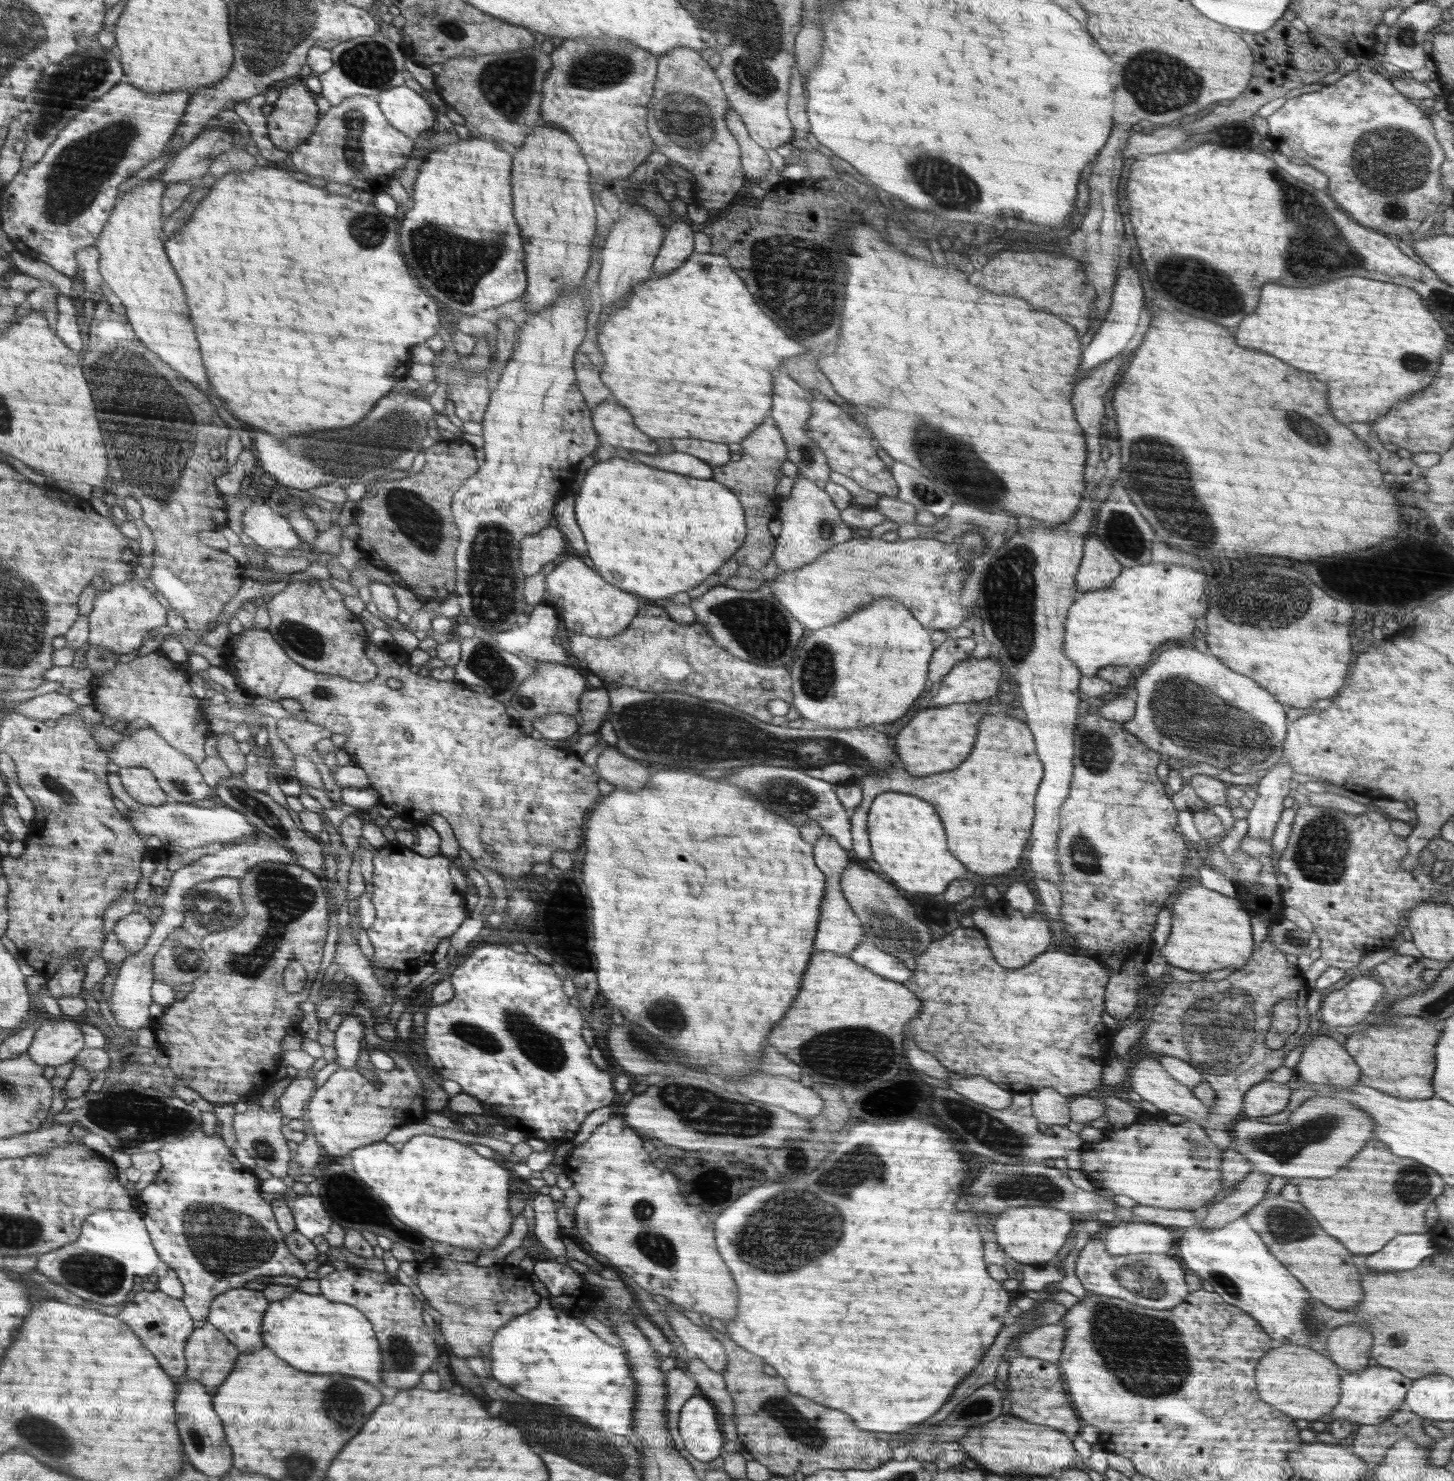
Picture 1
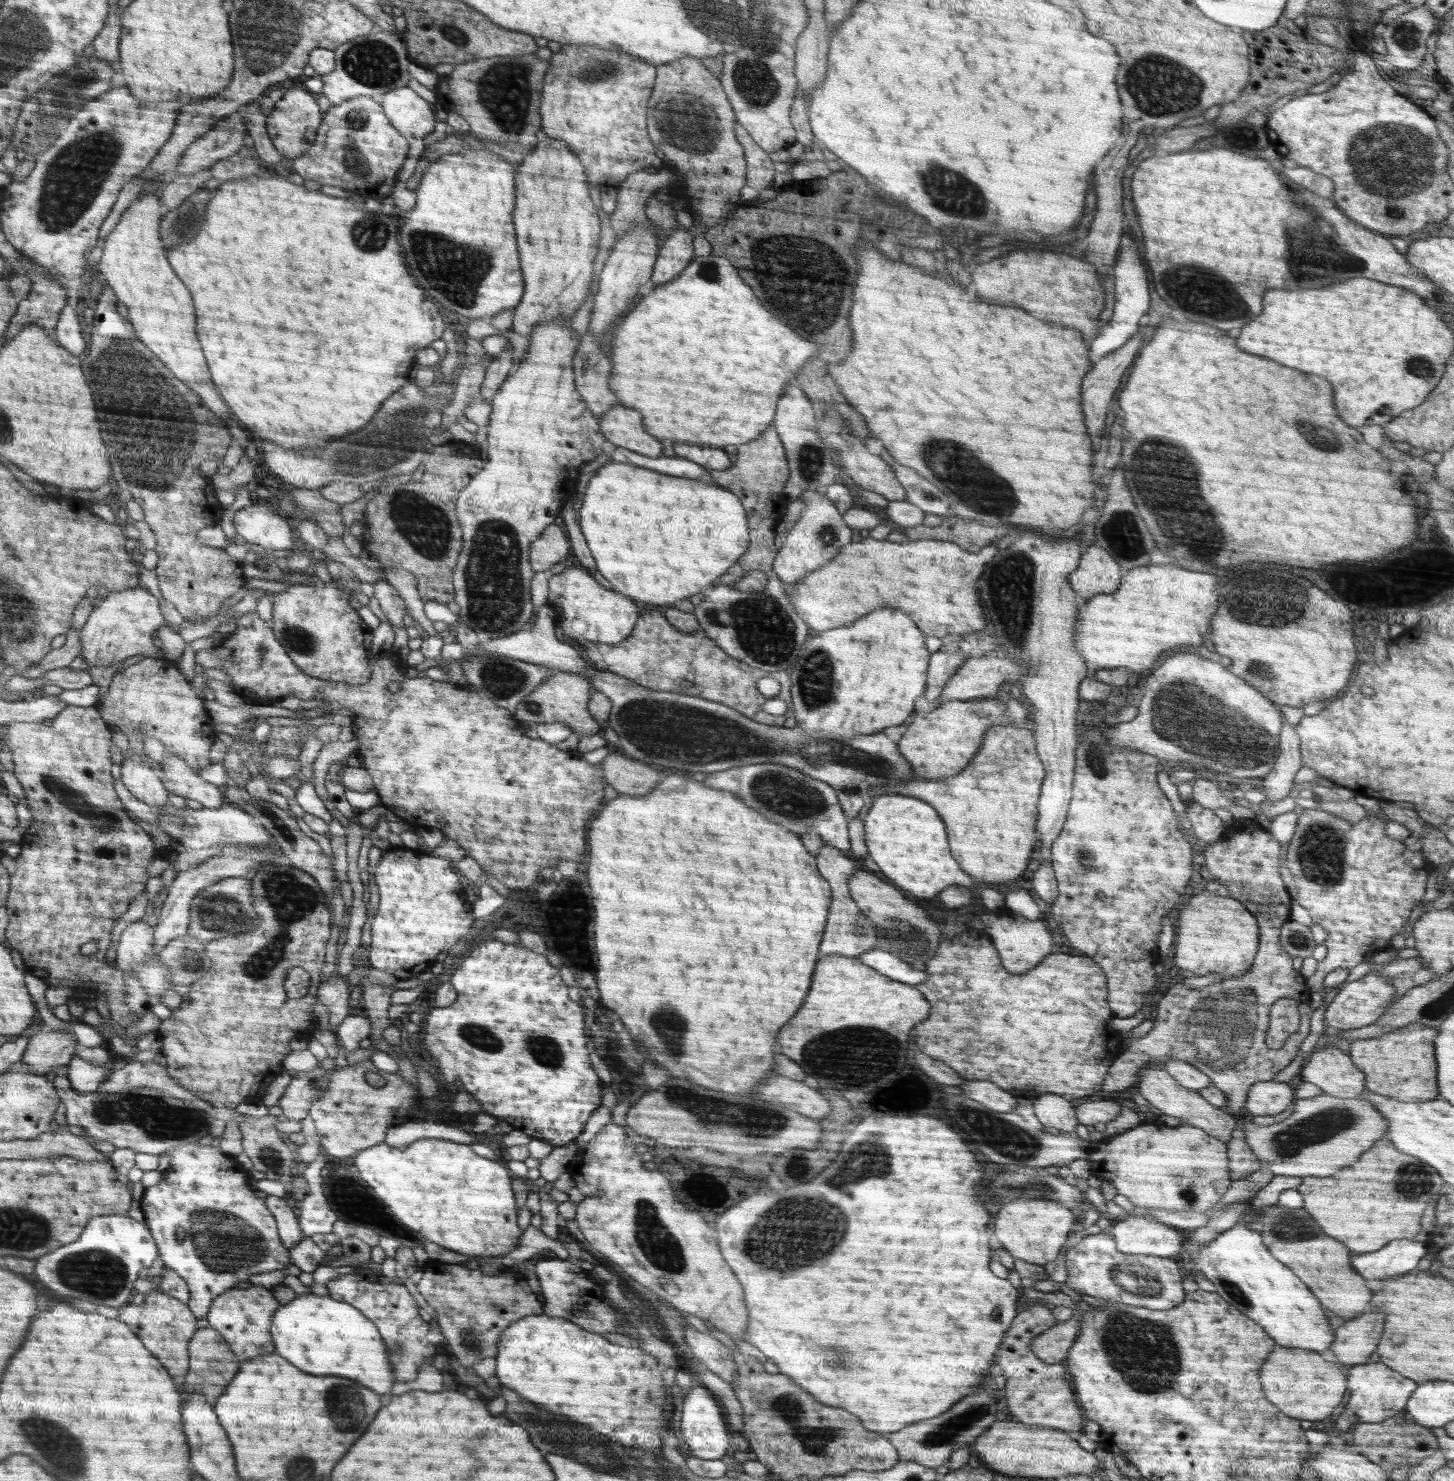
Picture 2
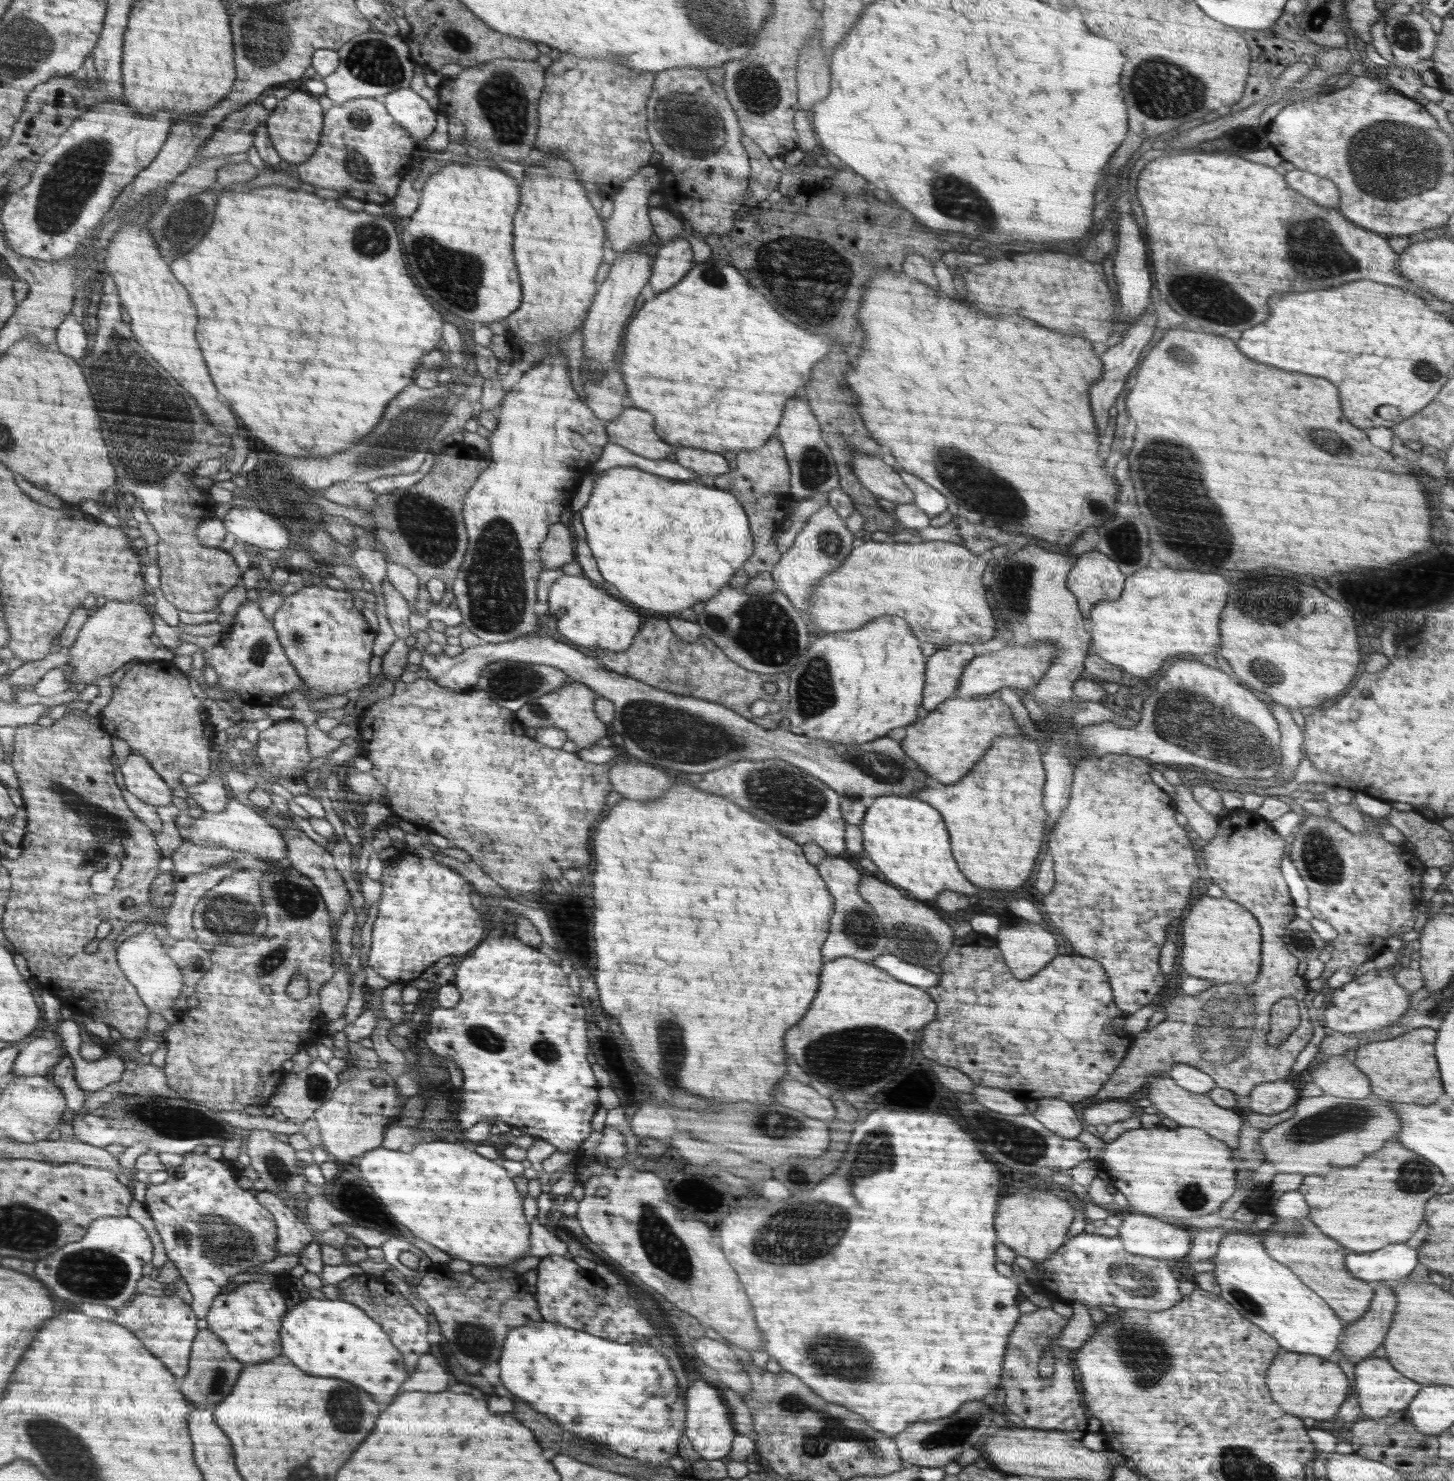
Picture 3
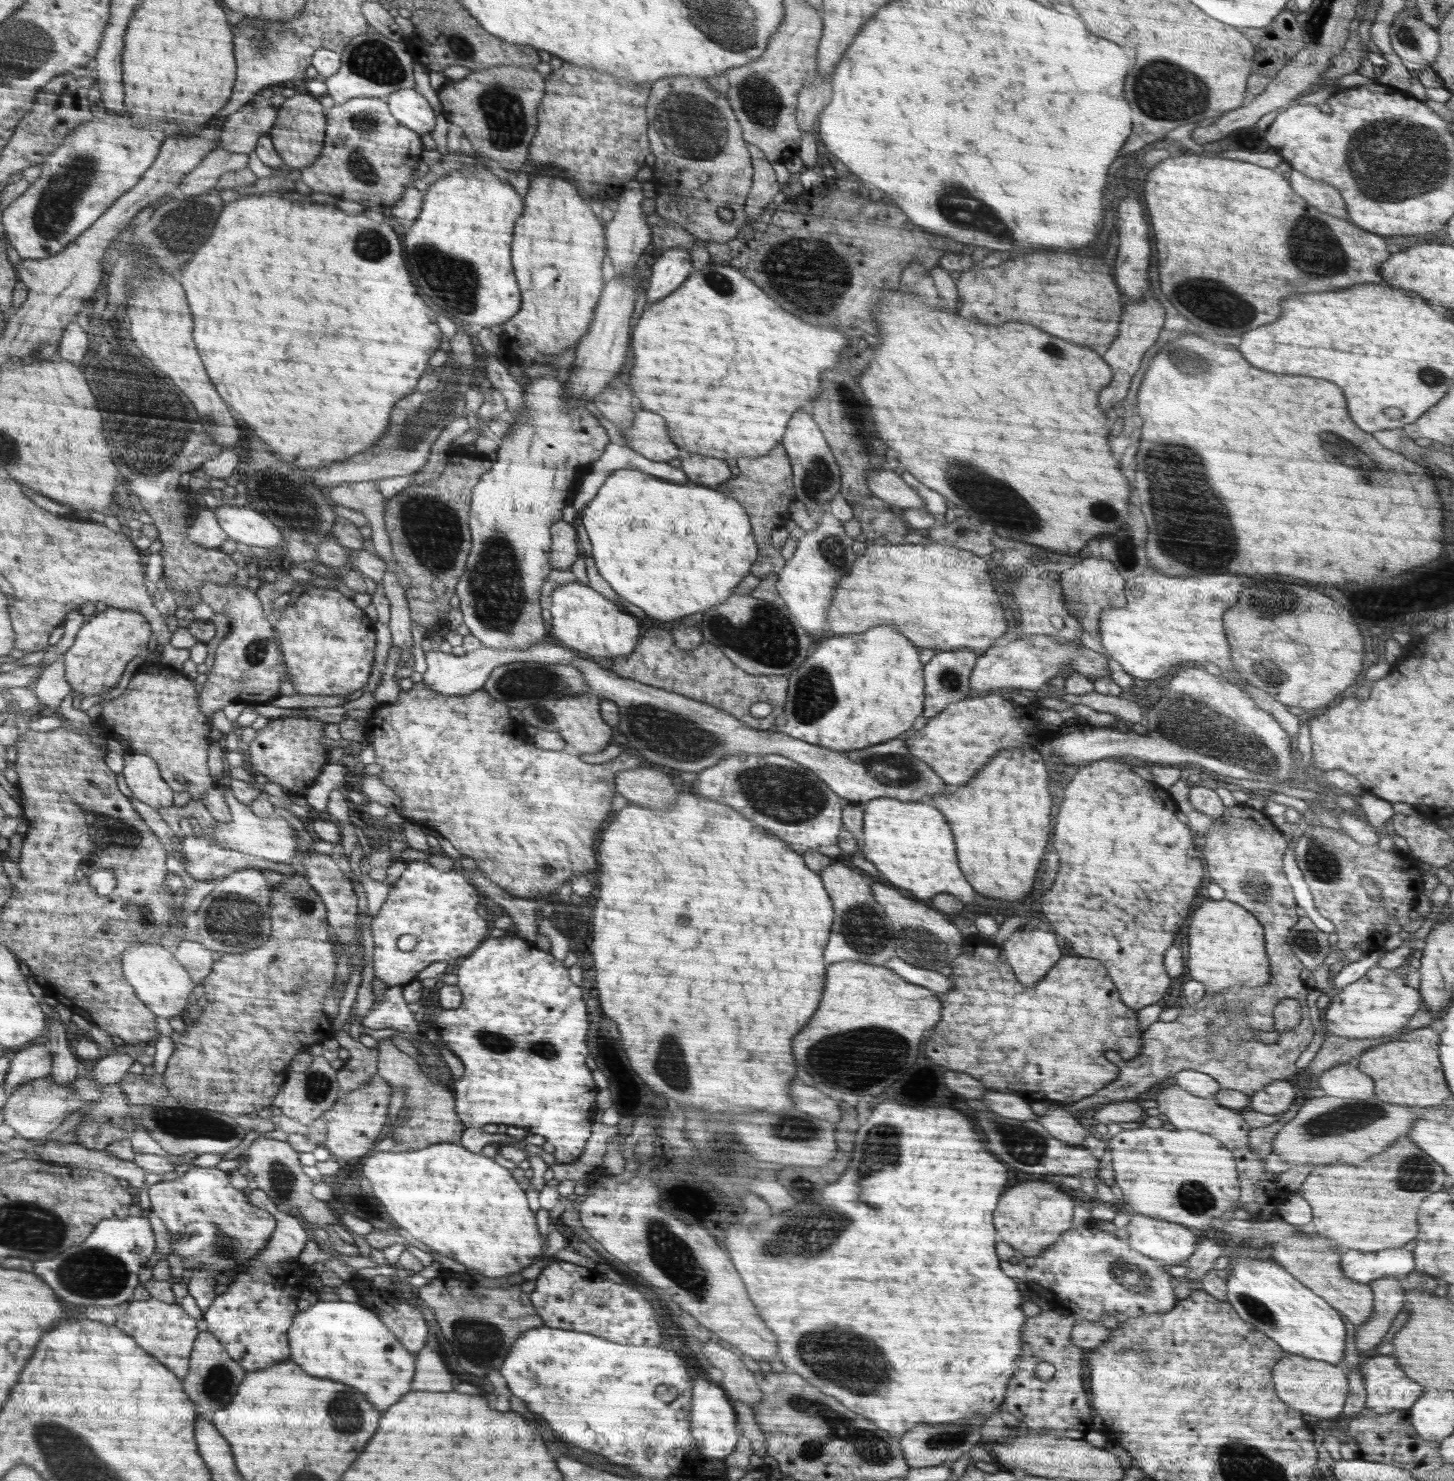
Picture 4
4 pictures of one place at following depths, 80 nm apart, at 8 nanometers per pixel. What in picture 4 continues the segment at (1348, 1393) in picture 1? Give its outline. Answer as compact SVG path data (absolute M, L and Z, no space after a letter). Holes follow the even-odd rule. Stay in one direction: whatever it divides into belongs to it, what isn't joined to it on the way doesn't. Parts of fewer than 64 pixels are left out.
M1379 1354L1367 1355L1361 1359L1360 1368L1362 1369L1367 1397L1365 1400L1365 1411L1370 1410L1370 1413L1388 1414L1393 1410L1410 1409L1422 1396L1424 1388L1415 1380L1408 1378L1404 1374L1404 1370L1400 1368L1398 1360L1394 1356L1382 1356Z

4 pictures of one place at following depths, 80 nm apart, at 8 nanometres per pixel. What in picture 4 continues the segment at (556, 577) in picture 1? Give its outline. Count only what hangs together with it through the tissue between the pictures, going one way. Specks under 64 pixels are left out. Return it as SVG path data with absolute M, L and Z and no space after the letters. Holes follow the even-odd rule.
M578 579L556 587L548 598L548 609L552 613L552 636L558 644L592 659L594 656L612 659L630 654L637 648L640 626L638 620L622 610L600 591L590 585L584 585Z

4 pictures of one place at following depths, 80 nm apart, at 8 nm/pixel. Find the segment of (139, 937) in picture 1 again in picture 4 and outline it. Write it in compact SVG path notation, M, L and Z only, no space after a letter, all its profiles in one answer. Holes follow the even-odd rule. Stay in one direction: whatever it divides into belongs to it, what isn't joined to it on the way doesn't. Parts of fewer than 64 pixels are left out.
M143 942L139 946L126 949L122 955L125 978L133 985L137 997L160 1018L182 1016L188 1006L188 996L195 984L189 971L178 962L173 954L166 951L160 942Z

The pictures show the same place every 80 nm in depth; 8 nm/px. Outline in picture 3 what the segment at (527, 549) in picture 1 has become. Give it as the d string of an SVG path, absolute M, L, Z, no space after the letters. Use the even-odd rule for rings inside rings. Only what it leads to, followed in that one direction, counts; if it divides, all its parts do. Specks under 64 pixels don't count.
M564 523L550 526L547 540L542 542L539 557L543 562L543 570L561 569L575 558L575 535L573 529Z

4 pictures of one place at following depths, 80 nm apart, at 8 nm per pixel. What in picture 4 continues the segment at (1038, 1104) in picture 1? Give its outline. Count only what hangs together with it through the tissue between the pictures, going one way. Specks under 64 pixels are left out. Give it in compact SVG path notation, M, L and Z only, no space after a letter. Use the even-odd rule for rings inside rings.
M1050 1106L1048 1114L1038 1118L1038 1122L1058 1140L1066 1144L1082 1144L1086 1130L1060 1106Z

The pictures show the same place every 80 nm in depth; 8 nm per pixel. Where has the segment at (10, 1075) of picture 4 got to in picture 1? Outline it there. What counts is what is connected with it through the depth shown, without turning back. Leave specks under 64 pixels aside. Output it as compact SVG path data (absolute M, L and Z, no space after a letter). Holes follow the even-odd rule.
M49 1015L40 1018L40 1023L27 1053L43 1067L62 1066L74 1060L85 1047L80 1023L71 1017Z

